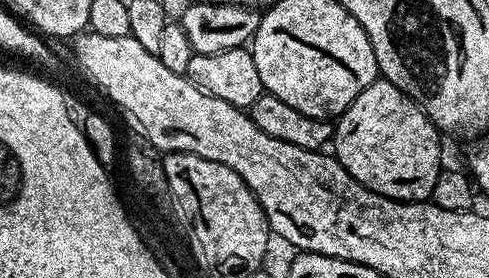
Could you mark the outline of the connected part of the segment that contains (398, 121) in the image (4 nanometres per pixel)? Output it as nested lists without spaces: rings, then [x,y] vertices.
[[[391,82],[369,84],[333,126],[334,157],[362,186],[398,202],[426,202],[437,184],[440,131],[408,94]]]

